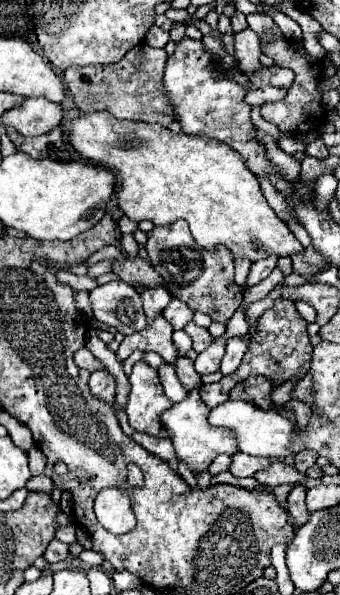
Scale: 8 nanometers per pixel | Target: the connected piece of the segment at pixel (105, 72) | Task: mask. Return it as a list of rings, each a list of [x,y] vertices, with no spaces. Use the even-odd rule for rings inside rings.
[[[142,42],[130,52],[126,52],[126,56],[116,64],[66,68],[64,82],[76,106],[82,112],[106,110],[120,120],[142,120],[168,126],[176,120],[176,112],[162,86],[164,66],[166,66],[166,50],[152,48],[146,42]]]

